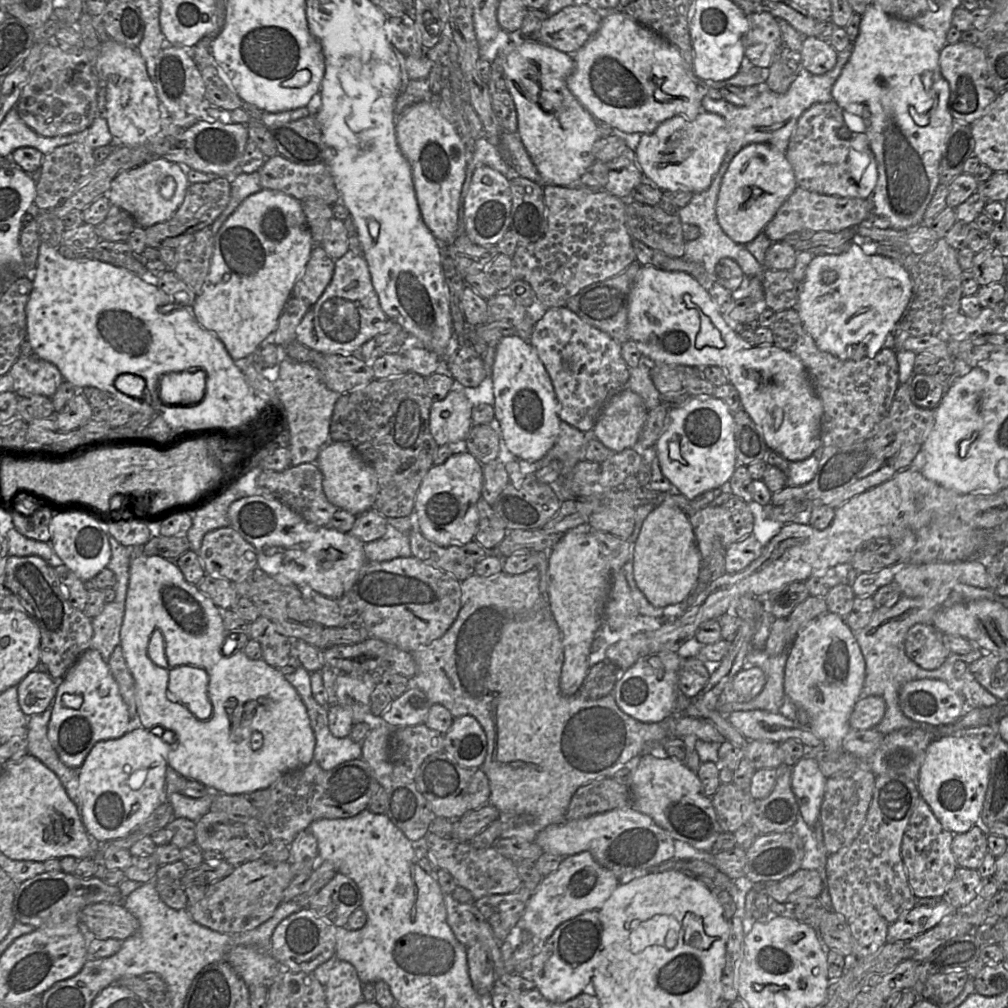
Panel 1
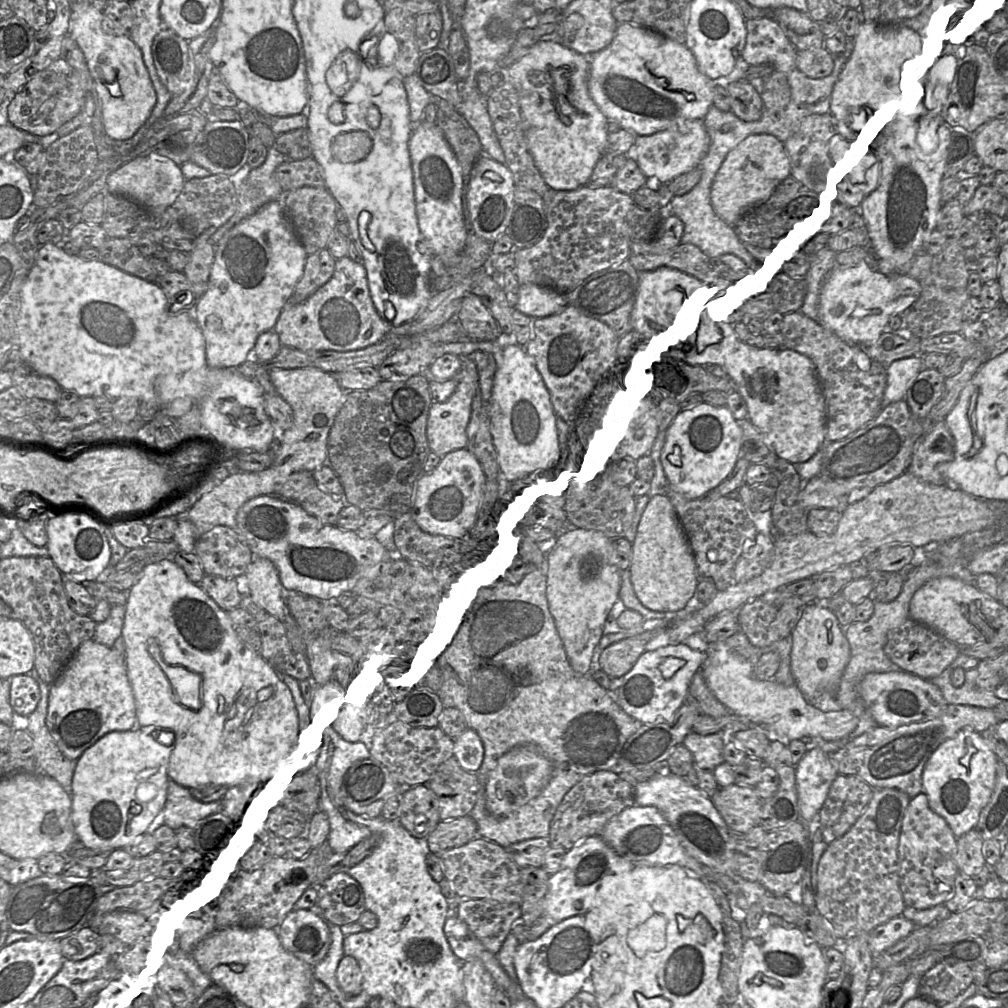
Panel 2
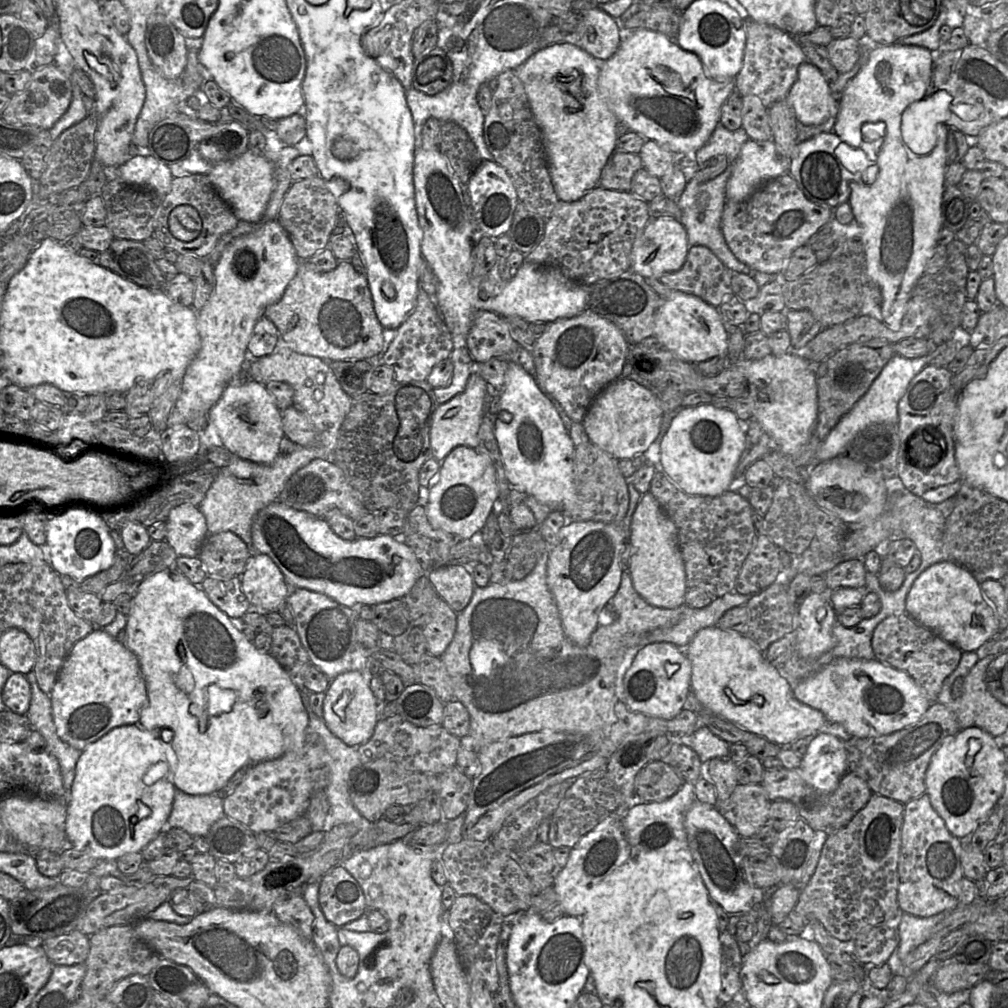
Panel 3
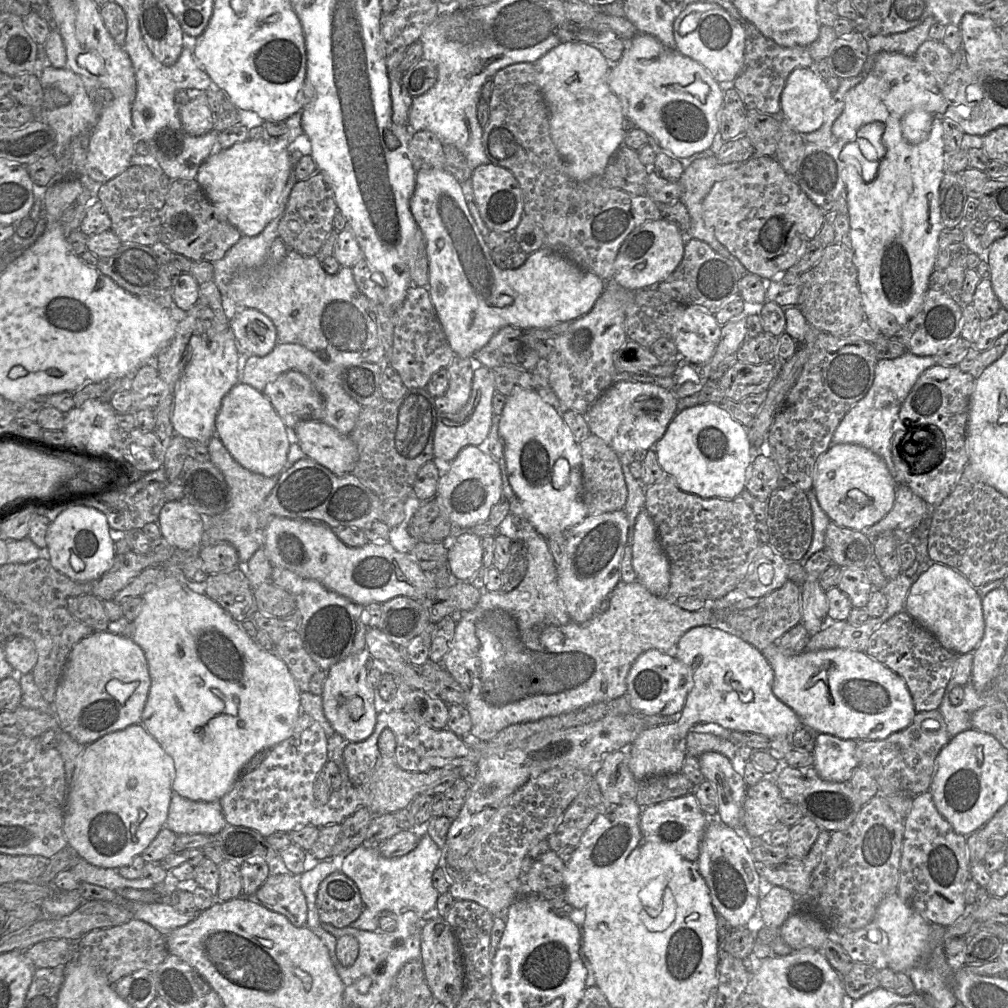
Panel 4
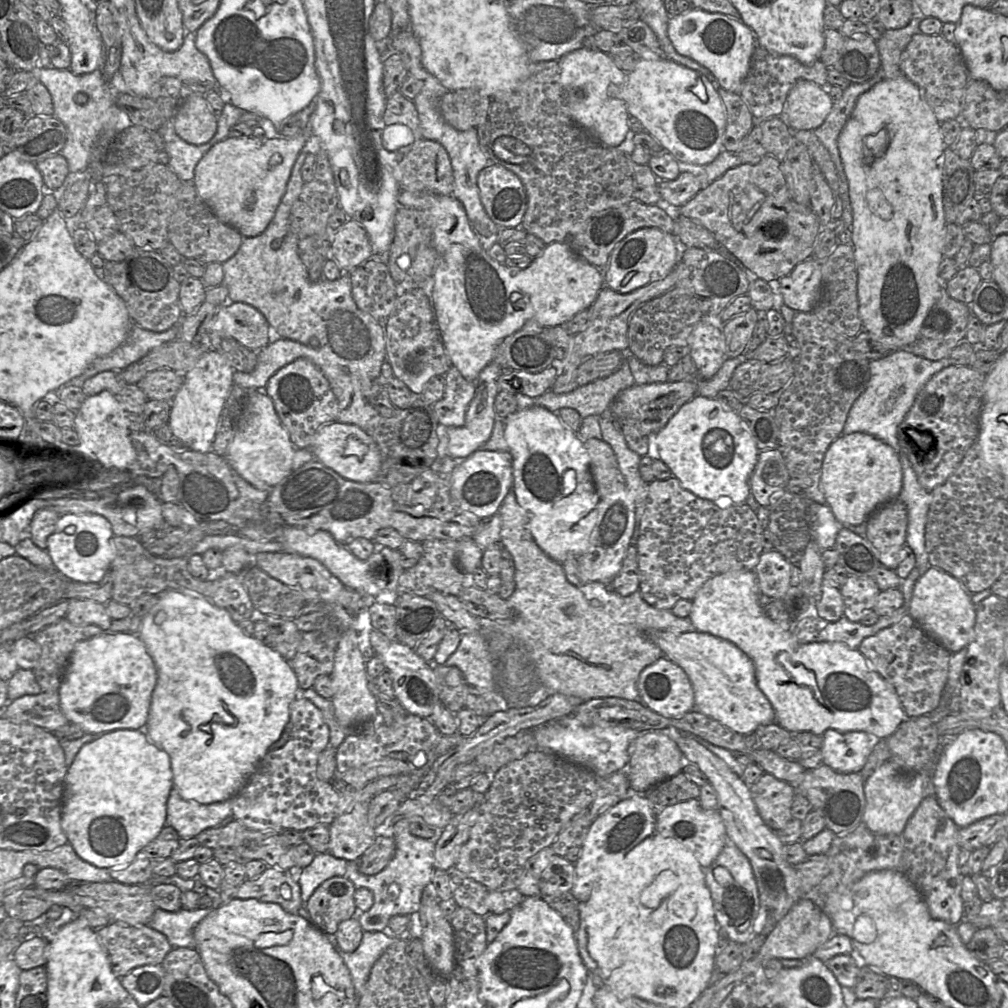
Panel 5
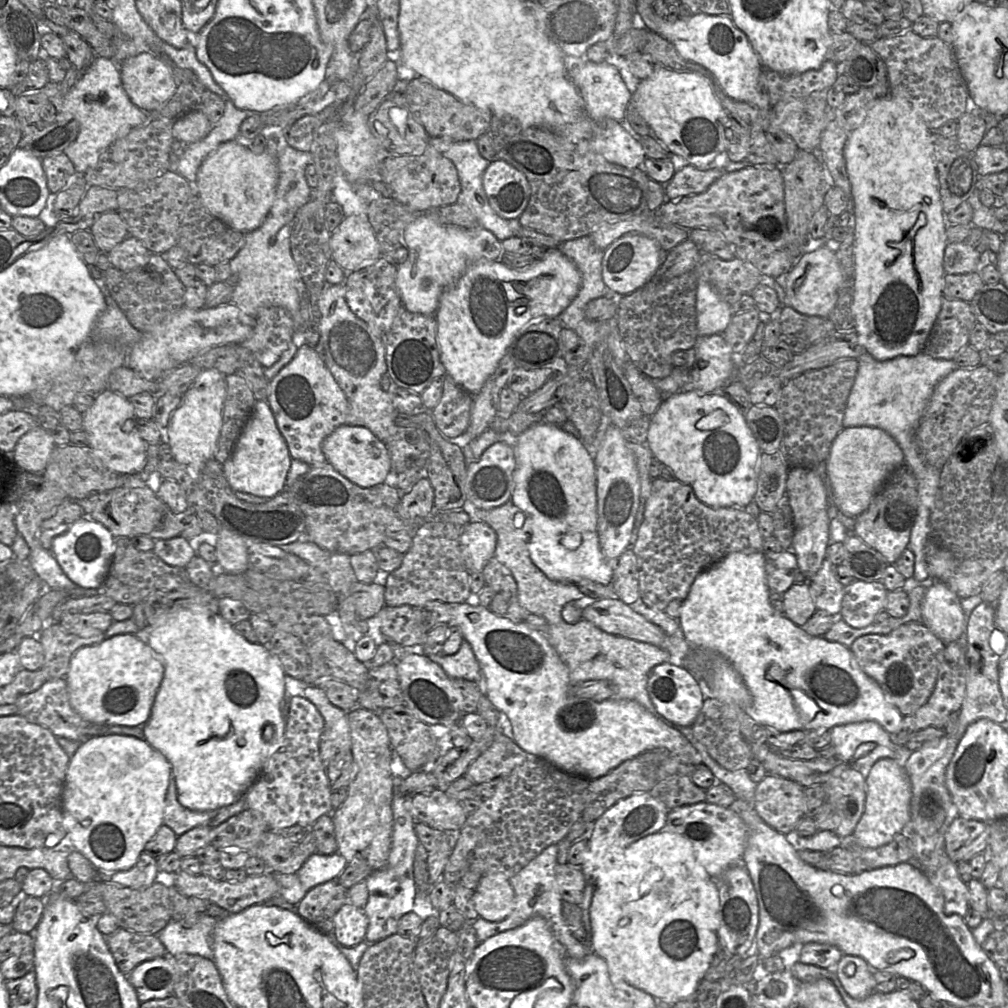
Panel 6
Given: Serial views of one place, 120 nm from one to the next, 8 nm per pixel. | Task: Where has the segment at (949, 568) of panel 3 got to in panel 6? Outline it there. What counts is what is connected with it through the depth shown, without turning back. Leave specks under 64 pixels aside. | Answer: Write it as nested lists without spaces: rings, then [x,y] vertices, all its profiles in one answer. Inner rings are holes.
[[[930,580],[921,613],[922,624],[944,644],[958,641],[966,632],[967,620],[960,598],[944,582]]]

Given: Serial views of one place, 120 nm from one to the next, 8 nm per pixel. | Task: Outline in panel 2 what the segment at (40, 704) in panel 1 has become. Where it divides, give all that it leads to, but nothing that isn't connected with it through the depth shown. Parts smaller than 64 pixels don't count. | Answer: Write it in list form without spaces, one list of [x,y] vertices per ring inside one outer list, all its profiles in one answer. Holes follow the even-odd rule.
[[[30,674],[10,678],[10,704],[21,721],[35,710],[40,697],[39,685]]]

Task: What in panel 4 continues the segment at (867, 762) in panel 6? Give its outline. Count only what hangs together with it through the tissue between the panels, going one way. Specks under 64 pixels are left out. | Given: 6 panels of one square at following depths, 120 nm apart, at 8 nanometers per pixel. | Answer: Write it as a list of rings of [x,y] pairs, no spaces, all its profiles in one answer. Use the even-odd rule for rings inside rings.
[[[826,733],[815,734],[813,767],[824,780],[848,782],[858,767],[856,745],[855,740],[841,739]]]

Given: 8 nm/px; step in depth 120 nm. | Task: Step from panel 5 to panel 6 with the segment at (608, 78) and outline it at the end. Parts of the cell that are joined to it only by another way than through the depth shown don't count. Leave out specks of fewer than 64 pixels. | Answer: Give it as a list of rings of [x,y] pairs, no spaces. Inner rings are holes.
[[[586,61],[568,70],[568,77],[578,88],[585,105],[585,111],[595,123],[605,120],[621,122],[626,118],[626,109],[631,100],[632,93],[627,89],[618,69],[606,61],[594,63]]]

